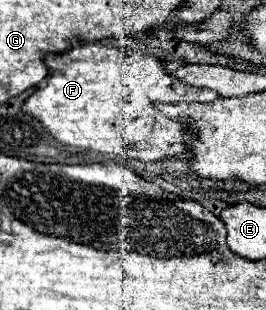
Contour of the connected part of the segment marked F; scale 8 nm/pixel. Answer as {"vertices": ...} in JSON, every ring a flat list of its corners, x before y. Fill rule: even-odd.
{"vertices":[[80,44,68,52,44,54,44,64,48,66,48,78,24,100,22,110,36,118,58,142,102,154,136,158,142,162,174,158,186,150,184,142,192,140,192,134,186,132,180,122,162,116,154,108,154,102,216,100,216,94,210,90,186,90,182,82,164,72,158,58,142,52],[128,54,132,54,136,62,130,62,132,58]]}

